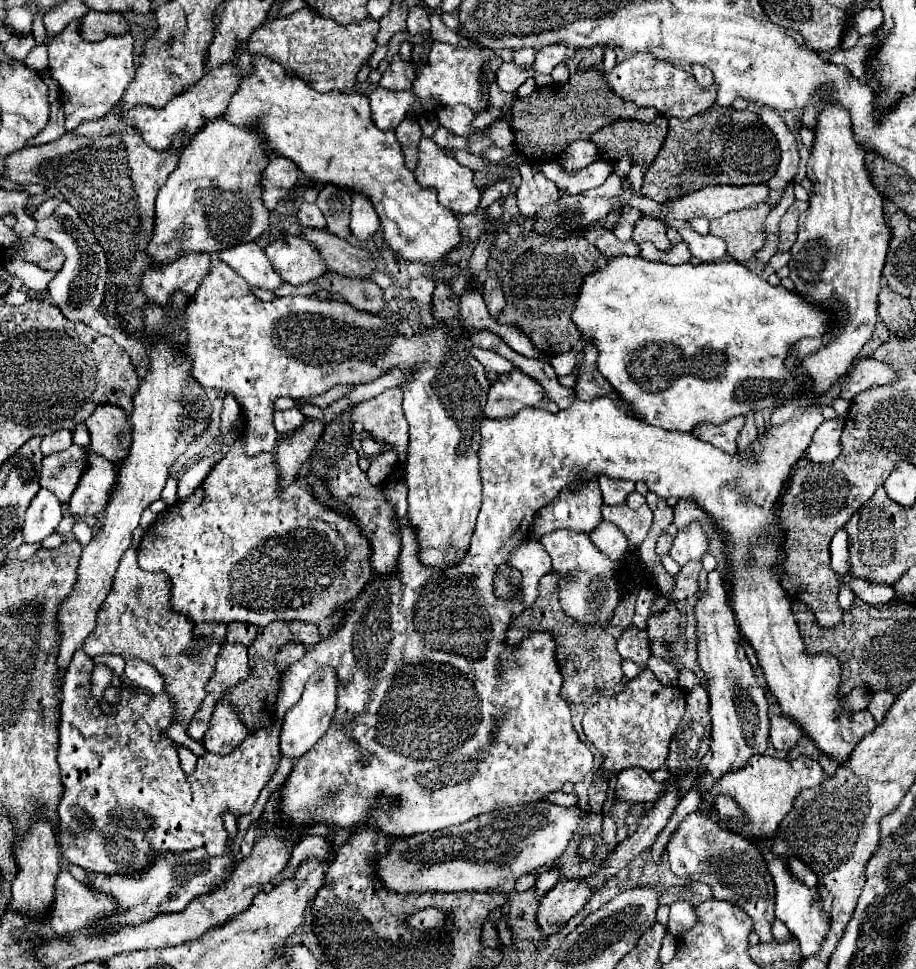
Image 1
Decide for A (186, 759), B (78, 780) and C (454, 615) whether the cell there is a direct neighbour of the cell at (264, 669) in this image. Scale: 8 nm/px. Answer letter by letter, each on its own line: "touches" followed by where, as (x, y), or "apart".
A: apart
B: touches (264, 728)
C: touches (277, 694)

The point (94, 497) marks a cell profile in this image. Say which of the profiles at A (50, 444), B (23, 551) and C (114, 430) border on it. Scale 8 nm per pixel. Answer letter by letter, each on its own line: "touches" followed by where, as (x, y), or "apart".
A: apart
B: apart
C: touches (104, 457)

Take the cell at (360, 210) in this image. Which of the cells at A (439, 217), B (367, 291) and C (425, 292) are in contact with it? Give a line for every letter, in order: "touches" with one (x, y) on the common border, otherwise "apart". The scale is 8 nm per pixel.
A: touches (372, 205)
B: apart
C: apart

